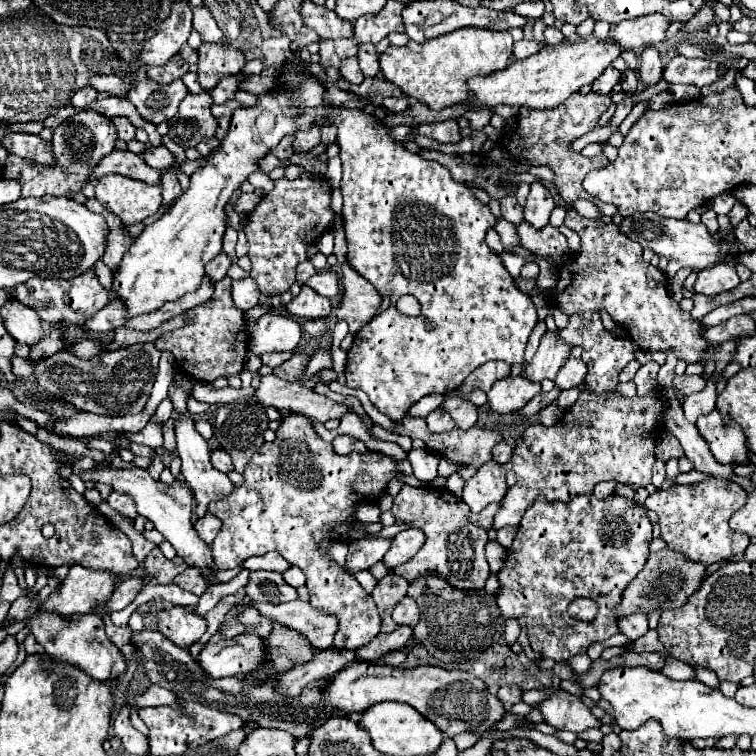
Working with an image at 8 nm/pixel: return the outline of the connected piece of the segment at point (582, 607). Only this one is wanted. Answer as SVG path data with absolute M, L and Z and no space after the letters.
M577 598L569 604L569 616L573 616L575 620L593 622L595 614L597 614L597 604L589 598Z

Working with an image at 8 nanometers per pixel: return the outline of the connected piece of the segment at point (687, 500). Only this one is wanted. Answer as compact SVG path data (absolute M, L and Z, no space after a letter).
M709 478L691 486L671 486L669 490L657 490L645 500L647 510L659 514L661 538L665 544L681 554L687 554L693 562L713 564L733 554L743 554L749 546L749 536L733 532L729 528L729 518L737 512L747 500L747 492L731 482L721 478Z

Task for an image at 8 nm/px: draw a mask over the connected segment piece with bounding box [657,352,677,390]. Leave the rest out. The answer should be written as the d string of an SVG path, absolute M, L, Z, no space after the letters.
M667 352L667 362L665 362L665 366L661 366L661 370L659 370L659 376L657 376L657 380L659 380L659 386L661 386L661 388L665 388L665 390L673 386L673 378L675 378L673 370L675 370L675 364L677 364L677 358L675 358L675 354L673 354L673 352Z

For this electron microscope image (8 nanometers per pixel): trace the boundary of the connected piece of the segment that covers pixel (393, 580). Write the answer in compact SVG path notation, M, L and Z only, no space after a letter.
M389 572L385 578L381 578L377 582L377 586L373 588L371 596L379 608L381 632L393 632L397 628L397 624L391 618L391 612L393 612L395 604L407 594L407 588L409 588L409 582L405 578L399 578L393 572Z

